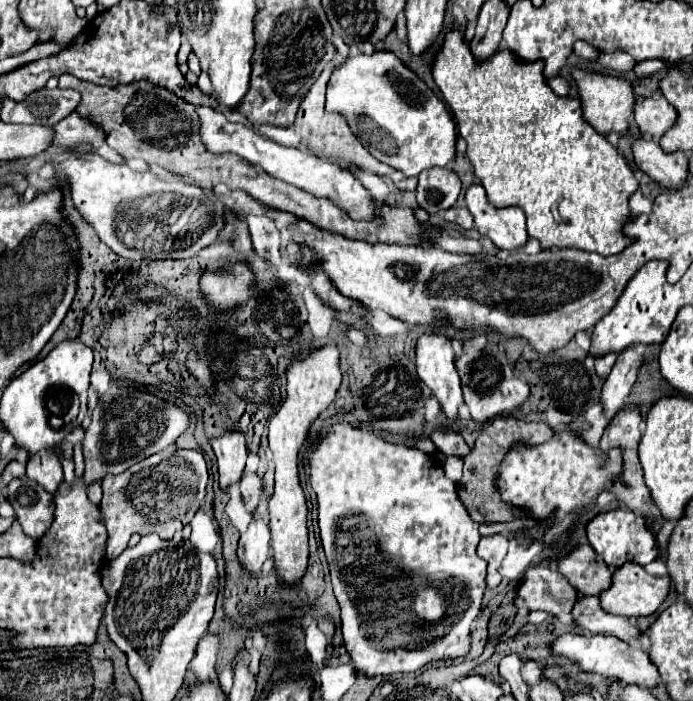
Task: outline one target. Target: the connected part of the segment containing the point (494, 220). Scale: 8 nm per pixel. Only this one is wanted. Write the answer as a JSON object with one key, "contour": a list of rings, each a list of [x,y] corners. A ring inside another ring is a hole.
{"contour":[[[471,185],[465,195],[467,209],[475,217],[475,227],[497,247],[513,251],[525,247],[529,235],[525,229],[525,213],[517,207],[497,209],[489,203],[483,185]]]}

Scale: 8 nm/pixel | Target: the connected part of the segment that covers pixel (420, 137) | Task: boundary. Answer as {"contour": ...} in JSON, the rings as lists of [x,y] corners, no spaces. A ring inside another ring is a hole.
{"contour":[[[379,51],[373,55],[349,57],[345,63],[333,71],[327,85],[327,111],[337,111],[345,115],[355,137],[365,145],[365,149],[381,163],[399,169],[407,177],[417,177],[425,169],[447,167],[455,161],[457,131],[455,121],[445,107],[445,103],[413,73],[409,71],[391,51]]]}

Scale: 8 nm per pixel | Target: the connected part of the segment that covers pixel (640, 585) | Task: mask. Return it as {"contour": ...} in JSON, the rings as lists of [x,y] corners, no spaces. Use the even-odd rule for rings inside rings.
{"contour":[[[625,563],[623,567],[619,567],[615,571],[613,587],[609,587],[609,591],[603,591],[599,595],[599,599],[601,599],[601,607],[605,607],[605,611],[611,611],[615,615],[647,617],[647,615],[653,615],[659,609],[659,605],[665,601],[665,597],[669,593],[669,587],[671,587],[669,575],[655,577],[655,575],[649,575],[637,563]]]}

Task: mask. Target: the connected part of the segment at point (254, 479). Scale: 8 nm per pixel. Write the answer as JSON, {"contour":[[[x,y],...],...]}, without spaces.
{"contour":[[[245,473],[241,477],[241,495],[243,495],[243,503],[247,507],[249,513],[253,513],[257,509],[257,503],[261,501],[261,479],[255,473]]]}

